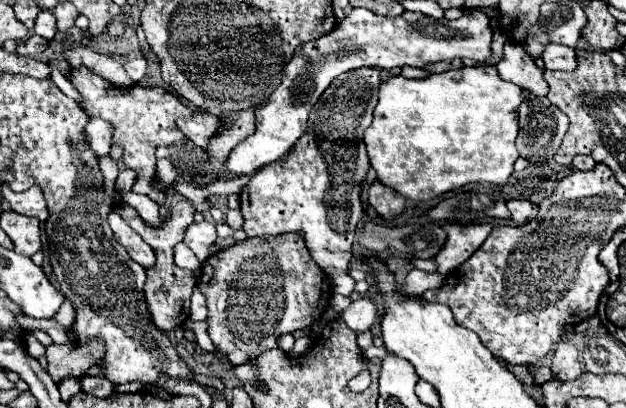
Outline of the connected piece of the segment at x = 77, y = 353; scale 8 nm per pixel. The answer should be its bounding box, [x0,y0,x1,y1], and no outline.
[46,337,104,385]

